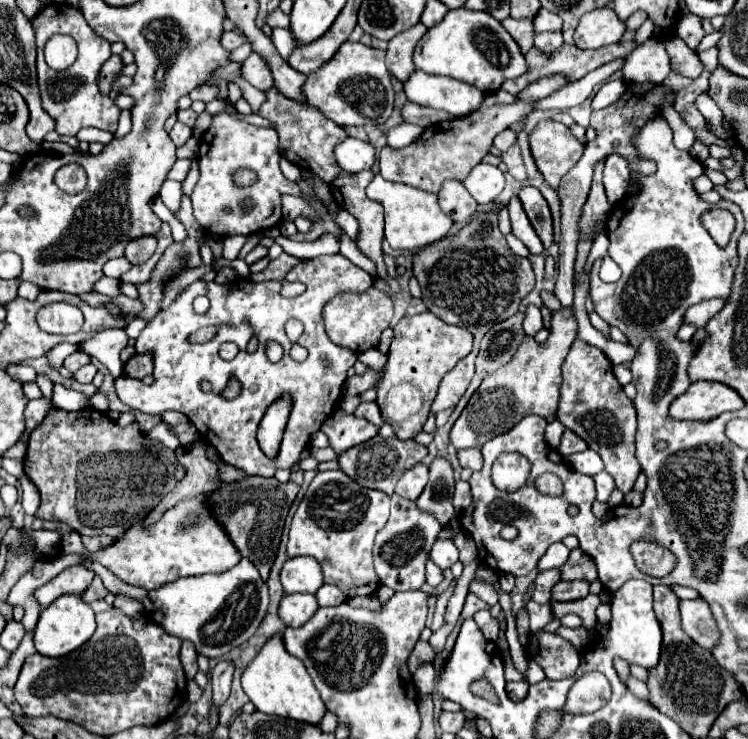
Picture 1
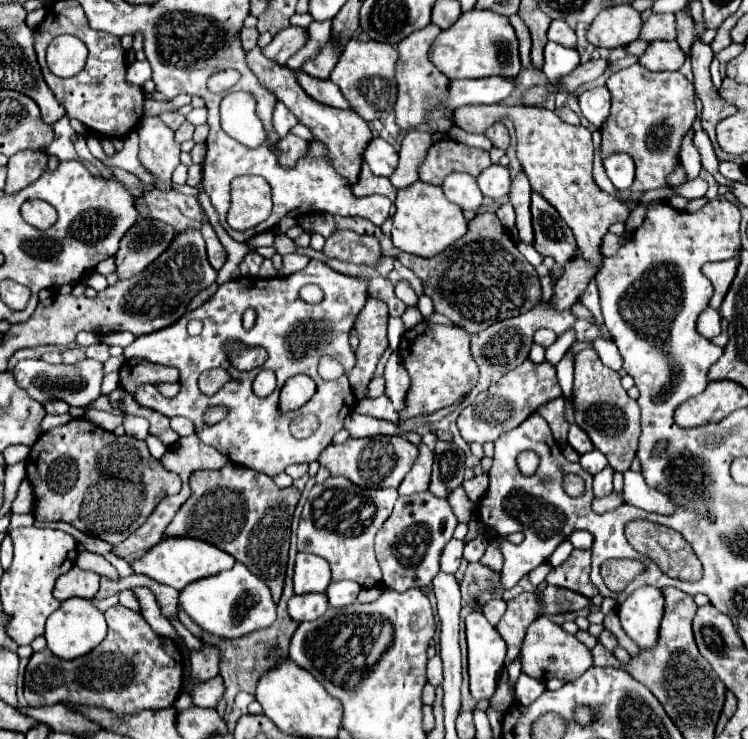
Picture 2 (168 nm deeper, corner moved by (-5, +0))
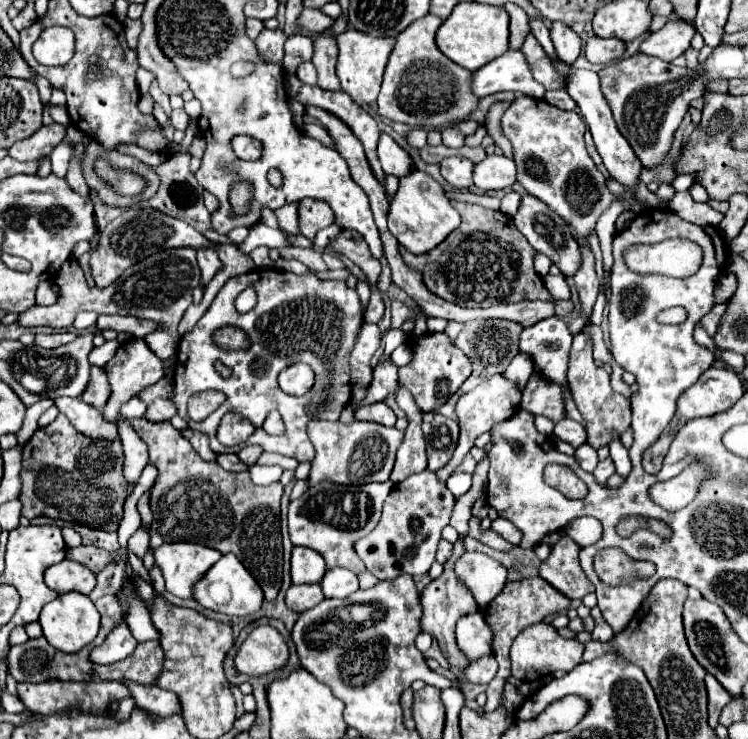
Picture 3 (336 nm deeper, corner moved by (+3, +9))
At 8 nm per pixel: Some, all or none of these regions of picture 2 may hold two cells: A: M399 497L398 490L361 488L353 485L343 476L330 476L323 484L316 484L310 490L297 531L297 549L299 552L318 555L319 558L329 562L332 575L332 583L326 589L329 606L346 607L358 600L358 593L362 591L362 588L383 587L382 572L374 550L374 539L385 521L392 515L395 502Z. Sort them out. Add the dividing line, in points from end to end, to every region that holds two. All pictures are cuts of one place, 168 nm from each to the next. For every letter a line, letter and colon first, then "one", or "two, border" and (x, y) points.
A: two, border (332, 581), (349, 579), (355, 581), (361, 588)

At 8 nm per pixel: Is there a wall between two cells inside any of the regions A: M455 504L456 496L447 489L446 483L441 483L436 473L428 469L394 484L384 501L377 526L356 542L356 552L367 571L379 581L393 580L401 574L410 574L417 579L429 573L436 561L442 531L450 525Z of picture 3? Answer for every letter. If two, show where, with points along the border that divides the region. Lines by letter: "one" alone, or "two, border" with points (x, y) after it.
A: one

